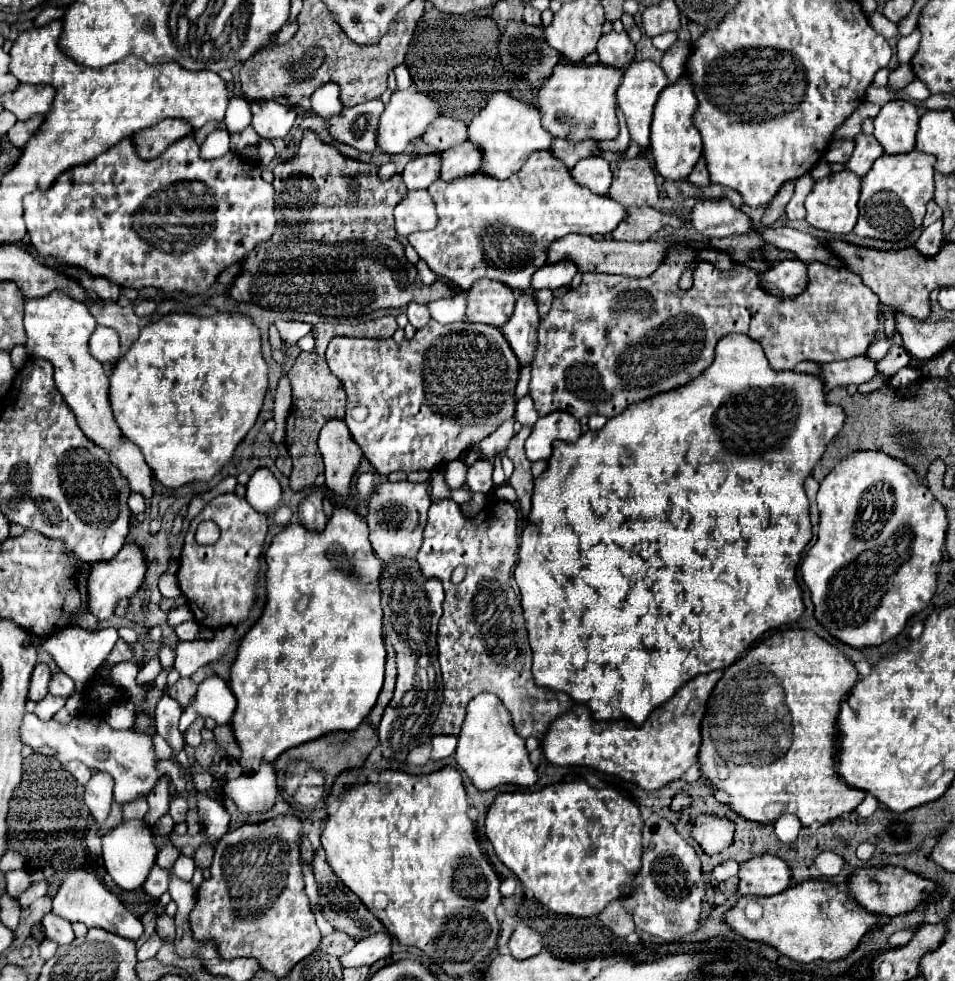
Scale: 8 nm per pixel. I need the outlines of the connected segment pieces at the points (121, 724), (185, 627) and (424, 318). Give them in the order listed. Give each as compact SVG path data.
M120 703L116 707L112 707L112 713L106 715L106 723L114 729L132 729L134 725L134 717L136 717L136 705L134 703Z
M186 621L174 627L174 633L178 635L180 641L194 641L198 637L198 623L196 621Z
M410 303L406 309L406 315L408 315L408 321L412 323L414 329L420 329L430 321L430 313L428 313L426 305L420 305L420 303Z

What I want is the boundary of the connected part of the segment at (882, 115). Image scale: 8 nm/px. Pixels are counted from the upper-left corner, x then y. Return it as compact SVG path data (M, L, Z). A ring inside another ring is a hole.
M902 99L890 101L880 109L874 117L874 137L886 155L900 155L914 149L918 119L916 107Z

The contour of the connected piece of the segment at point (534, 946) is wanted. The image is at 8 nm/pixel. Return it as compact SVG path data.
M520 923L514 929L508 947L516 959L528 959L528 957L534 957L536 953L542 951L542 937L534 929L530 929L528 925Z

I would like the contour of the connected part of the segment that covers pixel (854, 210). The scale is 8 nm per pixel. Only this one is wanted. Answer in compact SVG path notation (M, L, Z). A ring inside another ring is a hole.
M844 169L840 173L832 173L814 183L810 195L806 197L806 221L822 231L846 235L854 229L858 219L858 197L860 197L860 179L852 175L852 171Z

